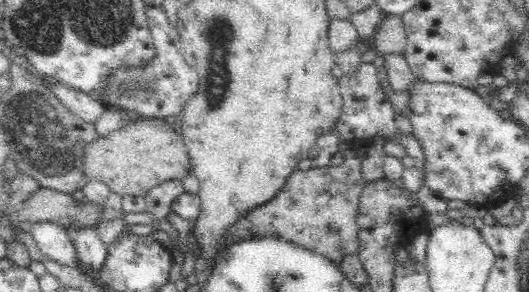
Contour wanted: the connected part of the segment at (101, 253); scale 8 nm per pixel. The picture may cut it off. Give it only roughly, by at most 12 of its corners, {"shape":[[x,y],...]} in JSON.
{"shape":[[94,228],[74,238],[82,268],[97,276],[109,244]]}

